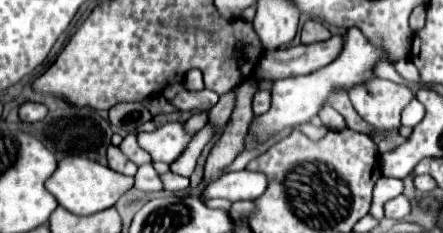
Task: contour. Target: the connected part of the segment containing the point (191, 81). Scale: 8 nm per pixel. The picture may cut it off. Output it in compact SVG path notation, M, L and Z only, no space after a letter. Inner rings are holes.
M190 70L190 72L186 74L184 86L186 86L188 90L202 90L202 88L204 88L204 82L202 82L202 72L200 72L200 70Z

